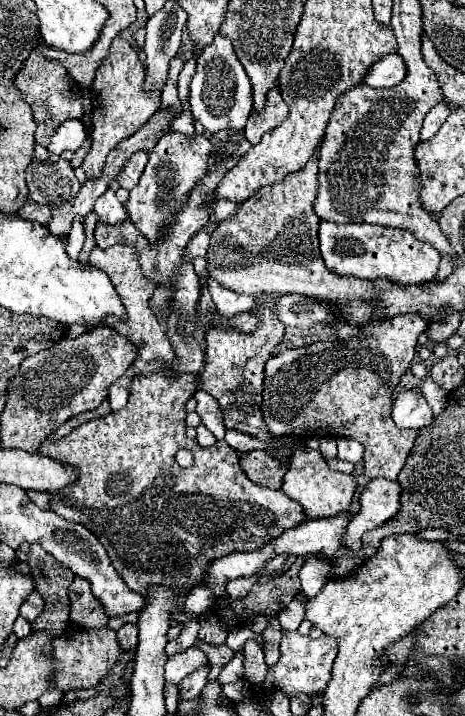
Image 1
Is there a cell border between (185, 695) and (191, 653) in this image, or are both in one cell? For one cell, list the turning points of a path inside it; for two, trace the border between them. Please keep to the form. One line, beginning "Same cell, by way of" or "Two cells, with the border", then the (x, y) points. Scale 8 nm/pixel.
Two cells, with the border (179, 685), (184, 677), (188, 677), (194, 671), (209, 664)

